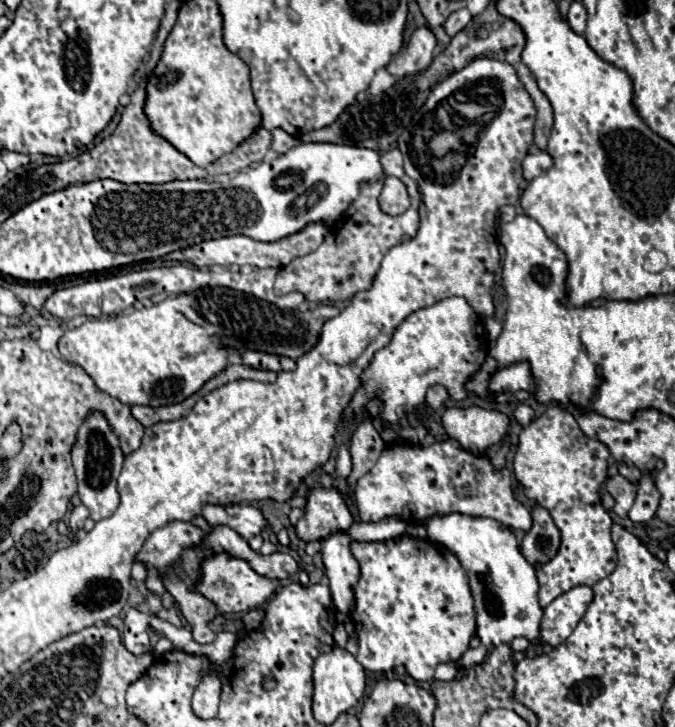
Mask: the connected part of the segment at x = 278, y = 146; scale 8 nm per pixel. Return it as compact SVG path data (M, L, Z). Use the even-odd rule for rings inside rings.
M273 130L271 132L273 134L273 142L271 142L271 148L277 152L277 154L285 154L287 150L291 150L293 146L297 146L299 144L299 140L297 138L293 138L291 134L287 134L287 132L283 132L283 130Z

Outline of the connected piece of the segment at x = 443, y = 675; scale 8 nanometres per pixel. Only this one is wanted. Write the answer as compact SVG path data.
M454 662L439 664L435 670L434 678L440 681L449 681L457 675L457 666Z

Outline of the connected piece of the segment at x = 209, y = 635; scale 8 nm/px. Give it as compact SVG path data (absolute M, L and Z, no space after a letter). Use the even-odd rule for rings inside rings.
M209 626L193 628L193 640L195 640L195 642L209 644L209 642L213 642L213 640L215 640L215 632L213 632Z

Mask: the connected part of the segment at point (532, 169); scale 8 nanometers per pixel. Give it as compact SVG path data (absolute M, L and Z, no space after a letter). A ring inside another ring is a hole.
M537 152L537 154L527 154L523 160L523 178L531 182L537 178L541 172L545 172L553 164L551 156L547 152Z

